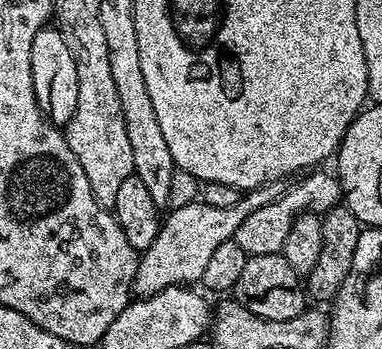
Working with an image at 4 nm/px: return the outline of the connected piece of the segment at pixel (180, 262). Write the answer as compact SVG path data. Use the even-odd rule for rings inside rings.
M281 179L269 181L267 185L261 185L255 189L243 192L233 207L212 207L207 205L205 201L197 199L186 206L171 208L168 212L170 214L167 217L165 214L158 226L156 239L152 239L152 247L141 250L138 266L136 267L136 275L134 276L133 292L139 298L148 298L156 295L158 292L163 292L165 288L172 288L174 286L190 287L195 283L201 282L204 275L204 267L208 267L209 259L216 252L216 247L220 247L220 243L233 239L236 235L236 229L240 227L240 223L244 223L252 211L257 211L260 207L265 207L274 201L278 201L287 189L287 182Z

